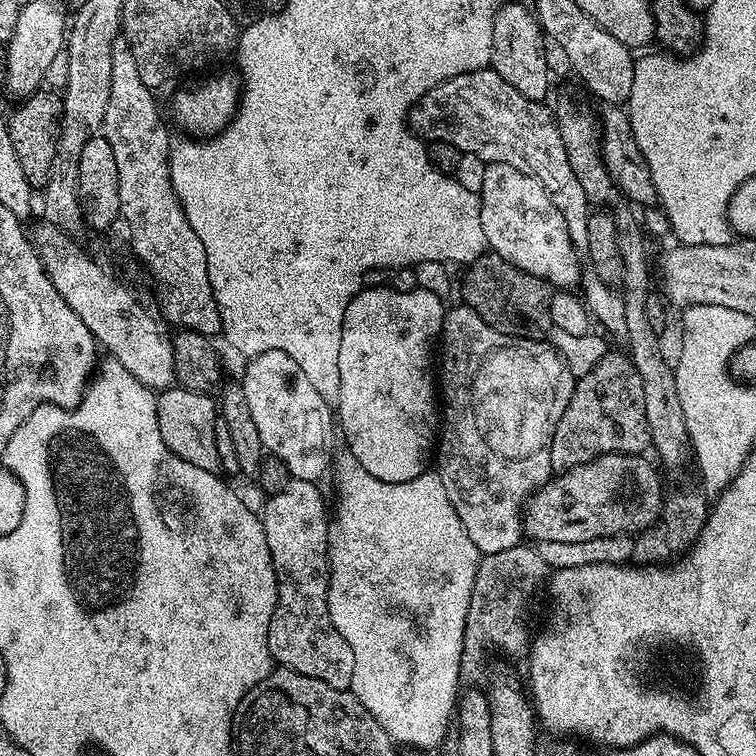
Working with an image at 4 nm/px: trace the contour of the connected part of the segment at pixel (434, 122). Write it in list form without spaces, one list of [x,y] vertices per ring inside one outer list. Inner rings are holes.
[[[489,66],[458,74],[431,88],[412,107],[408,122],[412,131],[425,141],[450,142],[460,153],[474,154],[487,165],[514,166],[514,170],[536,177],[550,194],[554,206],[558,206],[573,244],[584,246],[590,202],[586,190],[582,190],[582,182],[578,182],[578,174],[570,170],[556,117],[546,105],[526,98],[526,94],[518,94],[506,78]]]

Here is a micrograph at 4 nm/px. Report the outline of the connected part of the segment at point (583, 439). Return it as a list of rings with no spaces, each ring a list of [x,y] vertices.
[[[609,350],[603,358],[590,370],[590,374],[579,377],[574,386],[574,394],[570,394],[570,402],[558,418],[558,426],[552,439],[552,467],[556,470],[567,470],[590,462],[606,454],[626,454],[635,456],[649,451],[652,435],[646,422],[646,398],[642,398],[642,378],[632,365],[632,357],[623,351]]]

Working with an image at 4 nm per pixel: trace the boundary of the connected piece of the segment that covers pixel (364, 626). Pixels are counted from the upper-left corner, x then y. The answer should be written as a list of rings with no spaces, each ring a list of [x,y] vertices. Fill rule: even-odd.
[[[344,450],[344,451],[341,451],[341,456],[340,456],[340,453],[339,453],[339,455],[337,455],[337,456],[336,456],[336,457],[335,457],[335,460],[334,460],[334,467],[333,467],[333,468],[332,468],[332,469],[331,469],[331,472],[330,472],[330,476],[333,476],[333,478],[334,478],[334,479],[336,479],[336,492],[337,492],[337,496],[336,496],[336,508],[335,508],[335,504],[334,504],[334,511],[333,511],[333,512],[332,512],[332,513],[331,513],[331,516],[330,516],[330,523],[329,523],[329,525],[328,525],[328,609],[329,609],[329,610],[330,610],[330,618],[331,618],[331,619],[332,619],[332,621],[333,621],[333,622],[334,622],[334,626],[335,626],[335,627],[336,627],[336,629],[337,629],[337,630],[338,630],[338,634],[342,634],[342,638],[346,638],[346,642],[347,642],[347,643],[348,643],[348,645],[349,645],[349,646],[350,646],[350,650],[354,650],[354,678],[353,678],[353,679],[352,679],[352,686],[351,686],[351,689],[350,689],[350,690],[351,690],[351,691],[352,691],[352,692],[353,692],[353,694],[354,694],[354,695],[356,695],[356,697],[357,697],[357,698],[358,698],[358,702],[362,702],[362,706],[366,706],[366,710],[370,710],[370,714],[374,714],[374,718],[375,718],[375,719],[376,719],[376,721],[377,721],[377,722],[378,722],[378,726],[382,726],[382,730],[386,730],[386,734],[387,734],[387,735],[388,735],[388,737],[390,737],[390,738],[391,738],[391,739],[392,739],[392,741],[393,741],[393,742],[395,742],[395,743],[396,743],[396,744],[397,744],[397,745],[400,745],[400,746],[403,746],[403,744],[409,744],[409,746],[410,746],[410,747],[412,747],[412,748],[436,748],[436,747],[438,747],[438,746],[439,746],[439,744],[440,744],[440,743],[442,743],[442,742],[443,742],[443,740],[444,740],[444,735],[446,735],[446,734],[447,734],[447,732],[448,732],[448,735],[449,735],[449,732],[450,732],[450,721],[451,721],[451,720],[452,720],[452,719],[453,719],[453,716],[454,716],[454,709],[455,709],[455,706],[456,706],[456,701],[457,701],[457,699],[458,699],[458,689],[459,689],[459,688],[460,688],[460,687],[461,687],[461,684],[462,684],[462,677],[461,677],[461,675],[460,675],[460,663],[461,663],[461,662],[462,662],[462,642],[463,642],[463,641],[464,641],[464,631],[465,631],[465,630],[466,630],[466,614],[467,614],[467,613],[468,613],[468,611],[469,611],[469,610],[470,610],[470,594],[471,594],[471,593],[472,593],[472,591],[473,591],[473,590],[474,590],[474,574],[475,574],[475,573],[476,573],[476,571],[477,571],[477,570],[478,570],[478,566],[479,566],[479,565],[480,565],[480,558],[481,558],[481,555],[482,555],[482,554],[481,554],[481,552],[480,552],[480,551],[479,551],[479,550],[478,550],[478,549],[477,549],[477,548],[476,548],[476,547],[475,547],[475,546],[474,546],[474,542],[470,542],[470,534],[466,534],[466,526],[462,526],[462,518],[458,518],[458,514],[457,514],[457,513],[456,513],[456,511],[455,511],[455,510],[454,510],[454,506],[450,506],[450,498],[449,498],[449,497],[448,497],[448,496],[447,496],[447,495],[446,495],[446,486],[442,486],[442,478],[441,478],[441,477],[440,477],[440,476],[438,476],[438,475],[436,475],[436,473],[435,473],[435,471],[432,471],[432,470],[429,470],[429,471],[427,471],[427,472],[423,472],[423,473],[422,473],[422,474],[418,474],[418,478],[410,478],[410,482],[394,482],[394,483],[393,483],[393,484],[391,484],[391,483],[390,483],[390,482],[382,482],[382,481],[381,481],[381,480],[379,480],[379,479],[378,479],[378,478],[374,478],[374,477],[373,477],[373,476],[371,476],[371,475],[370,475],[370,474],[366,474],[366,469],[364,469],[364,468],[363,468],[363,466],[362,466],[362,462],[358,462],[358,458],[354,458],[354,457],[353,457],[353,456],[351,456],[351,454],[350,454],[350,453],[348,453],[348,451],[346,451],[346,450]],[[416,508],[421,508],[421,510],[422,510],[422,511],[424,511],[424,512],[437,512],[437,514],[438,514],[438,515],[440,515],[440,524],[416,524]]]

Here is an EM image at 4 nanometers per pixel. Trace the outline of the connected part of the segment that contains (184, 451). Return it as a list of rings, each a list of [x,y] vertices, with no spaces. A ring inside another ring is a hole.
[[[179,386],[163,389],[156,397],[156,413],[162,442],[166,442],[170,451],[178,458],[190,462],[190,466],[198,466],[198,470],[215,473],[221,471],[214,438],[218,423],[218,404],[209,393],[195,392]]]

